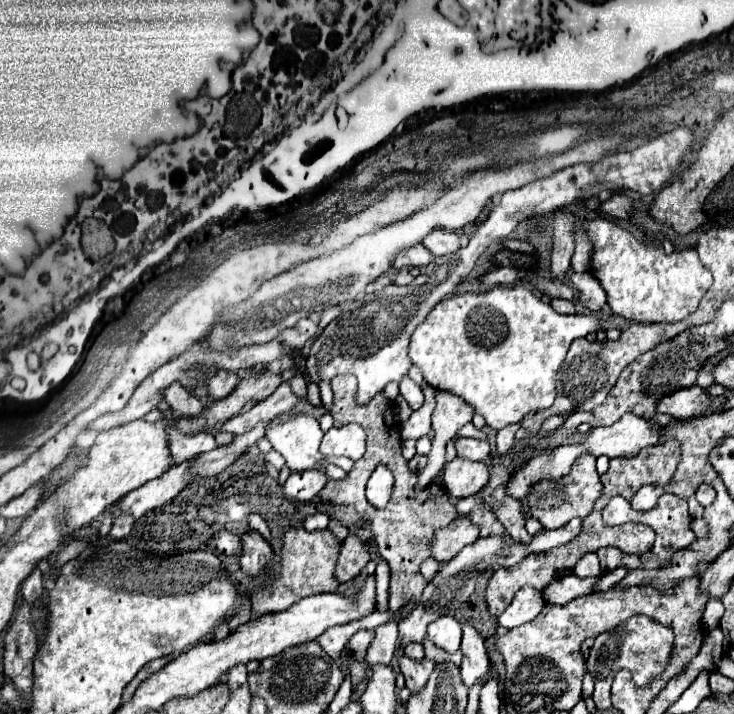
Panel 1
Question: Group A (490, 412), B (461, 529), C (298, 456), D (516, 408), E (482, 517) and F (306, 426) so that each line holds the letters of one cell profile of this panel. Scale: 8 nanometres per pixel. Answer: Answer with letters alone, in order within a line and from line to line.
A D
B
C F
E

